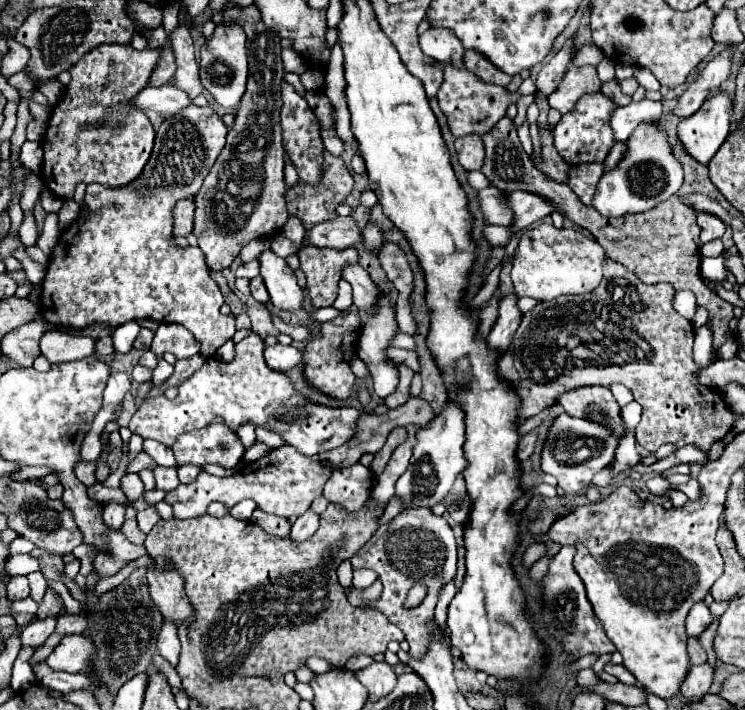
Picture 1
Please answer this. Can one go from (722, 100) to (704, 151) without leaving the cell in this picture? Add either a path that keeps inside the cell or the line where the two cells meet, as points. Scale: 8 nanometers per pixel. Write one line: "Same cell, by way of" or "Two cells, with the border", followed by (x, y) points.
Same cell, by way of (711, 122)

